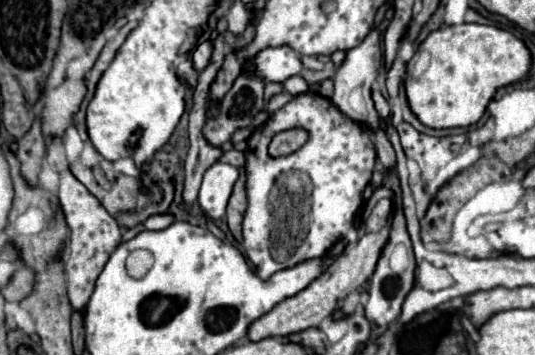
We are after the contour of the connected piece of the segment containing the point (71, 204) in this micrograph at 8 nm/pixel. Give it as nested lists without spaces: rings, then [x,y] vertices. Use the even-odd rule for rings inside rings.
[[[52,139],[46,151],[46,163],[58,173],[60,177],[60,207],[70,229],[70,243],[68,243],[68,259],[64,263],[66,279],[68,279],[68,297],[74,311],[84,311],[90,291],[94,291],[94,279],[98,279],[98,271],[106,265],[106,259],[114,253],[114,249],[122,243],[122,231],[116,219],[102,207],[102,203],[72,175],[70,163],[64,155],[62,139]]]

